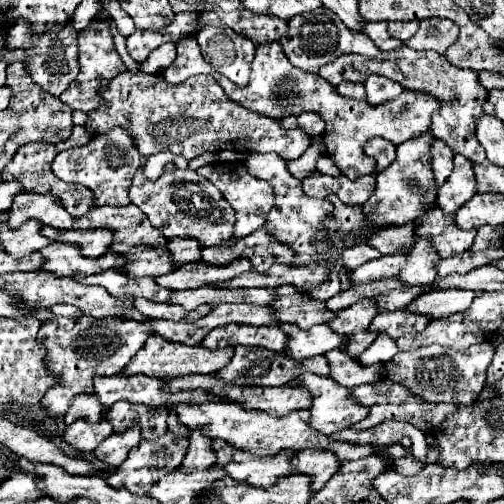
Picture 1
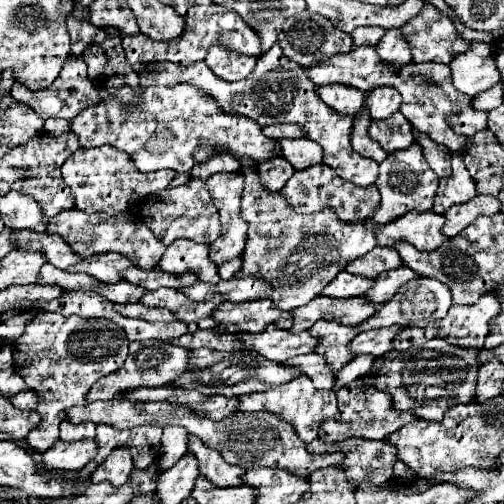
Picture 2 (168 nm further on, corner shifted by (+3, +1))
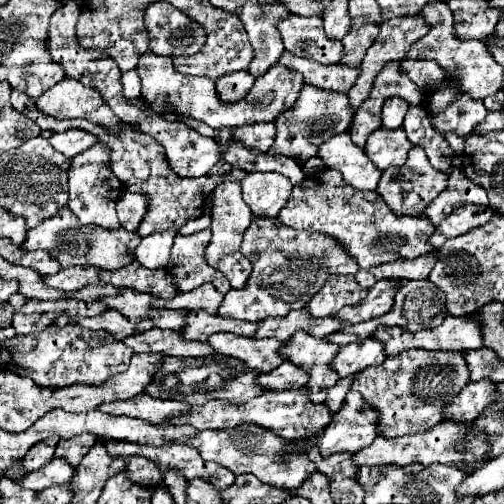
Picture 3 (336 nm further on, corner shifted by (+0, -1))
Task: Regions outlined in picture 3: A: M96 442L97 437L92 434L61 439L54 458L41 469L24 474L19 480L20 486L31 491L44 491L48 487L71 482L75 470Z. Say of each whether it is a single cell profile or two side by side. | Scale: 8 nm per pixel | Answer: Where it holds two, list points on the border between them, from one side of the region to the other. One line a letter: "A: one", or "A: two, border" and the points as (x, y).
A: two, border (54, 458), (62, 458), (74, 470)

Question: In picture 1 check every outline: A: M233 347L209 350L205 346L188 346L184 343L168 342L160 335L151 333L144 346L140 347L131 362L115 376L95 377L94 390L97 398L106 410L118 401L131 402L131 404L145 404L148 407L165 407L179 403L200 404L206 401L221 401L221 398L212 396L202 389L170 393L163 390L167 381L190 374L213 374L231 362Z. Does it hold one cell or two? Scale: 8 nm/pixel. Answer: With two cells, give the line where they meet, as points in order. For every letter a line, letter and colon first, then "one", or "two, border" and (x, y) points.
A: two, border (120, 374), (127, 376), (144, 373), (166, 381)

